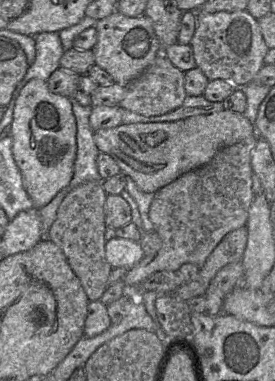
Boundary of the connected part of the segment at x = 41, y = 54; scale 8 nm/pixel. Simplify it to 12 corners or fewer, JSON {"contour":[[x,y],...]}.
{"contour":[[58,32],[34,36],[36,57],[22,79],[47,81],[64,52]]}

